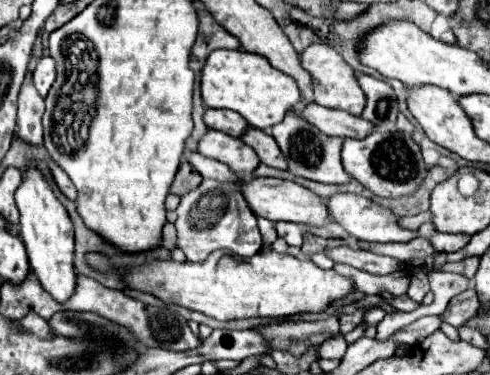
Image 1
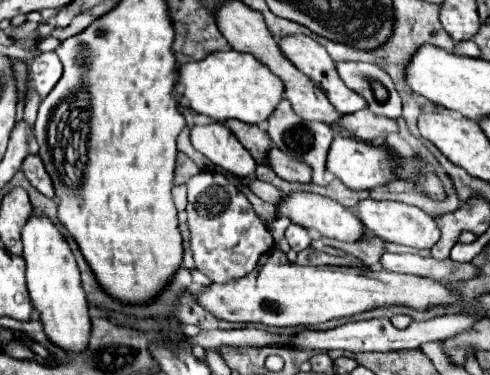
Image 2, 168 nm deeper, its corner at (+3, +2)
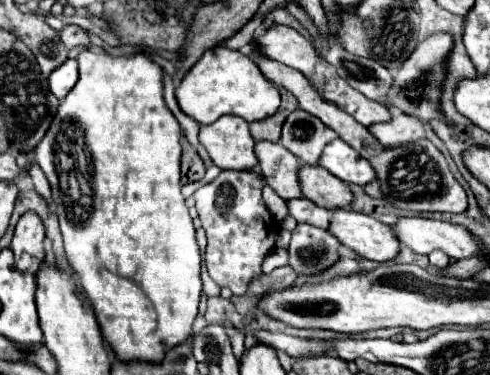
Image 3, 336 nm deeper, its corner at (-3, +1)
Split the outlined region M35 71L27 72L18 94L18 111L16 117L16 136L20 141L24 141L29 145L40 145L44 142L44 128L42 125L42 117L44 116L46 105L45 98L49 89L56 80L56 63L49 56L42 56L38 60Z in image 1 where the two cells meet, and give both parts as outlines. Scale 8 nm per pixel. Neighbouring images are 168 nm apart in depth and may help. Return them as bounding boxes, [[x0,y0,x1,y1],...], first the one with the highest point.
[[32,55,56,99],[16,72,45,145]]

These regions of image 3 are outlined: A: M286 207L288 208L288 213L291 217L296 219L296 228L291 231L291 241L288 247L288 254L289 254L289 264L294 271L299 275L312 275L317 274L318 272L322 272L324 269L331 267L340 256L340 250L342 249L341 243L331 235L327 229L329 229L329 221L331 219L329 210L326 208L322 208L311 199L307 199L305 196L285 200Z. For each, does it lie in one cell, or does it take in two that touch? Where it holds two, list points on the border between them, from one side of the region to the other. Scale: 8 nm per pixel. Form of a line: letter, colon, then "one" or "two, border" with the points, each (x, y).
A: two, border (297, 223), (308, 222), (323, 227), (326, 230)

